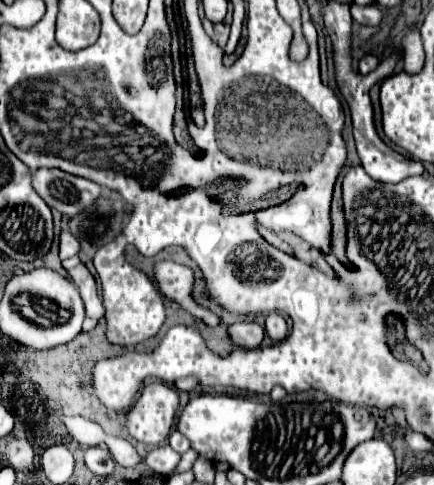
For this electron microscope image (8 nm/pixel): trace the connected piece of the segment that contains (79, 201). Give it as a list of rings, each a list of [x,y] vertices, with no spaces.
[[[38,169],[32,173],[34,191],[62,215],[74,217],[90,207],[100,195],[100,185],[90,179],[70,175],[62,169]]]

